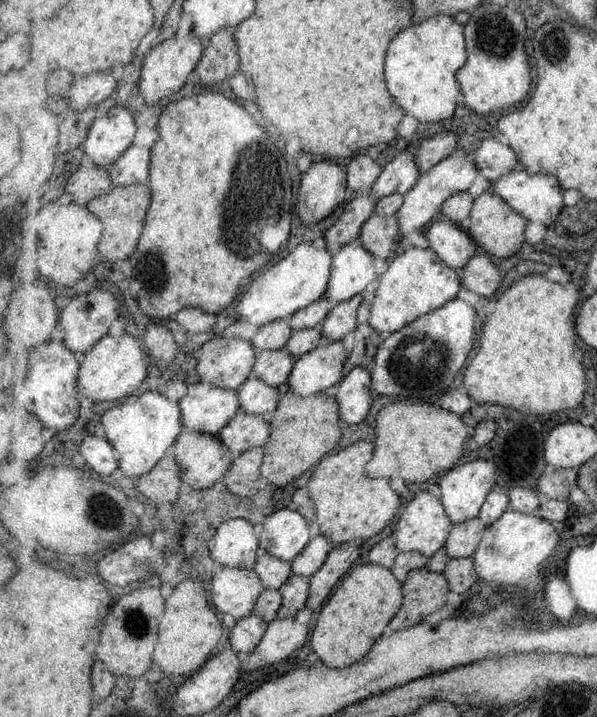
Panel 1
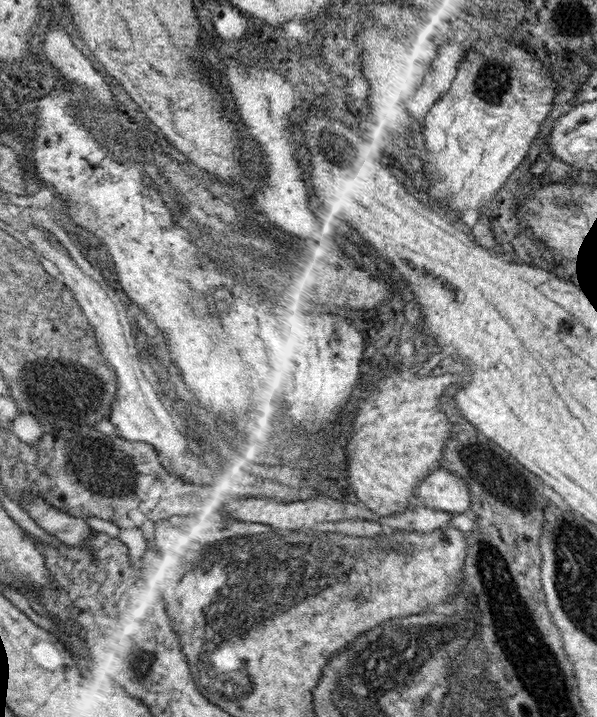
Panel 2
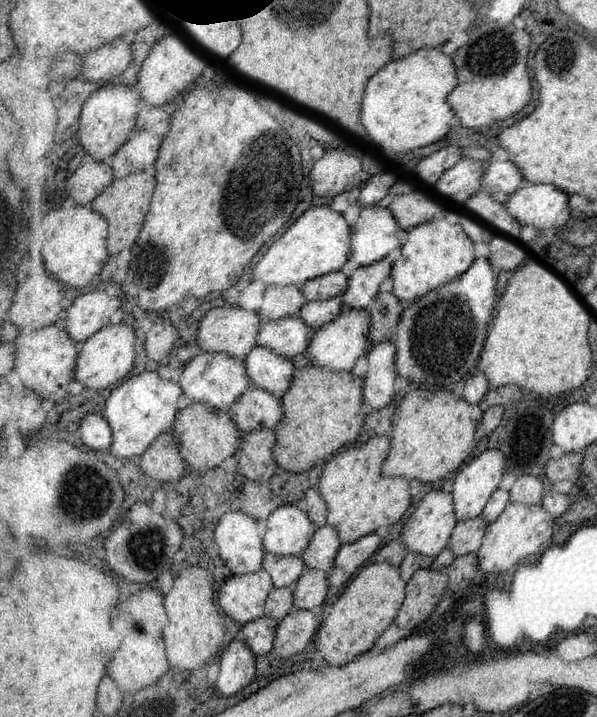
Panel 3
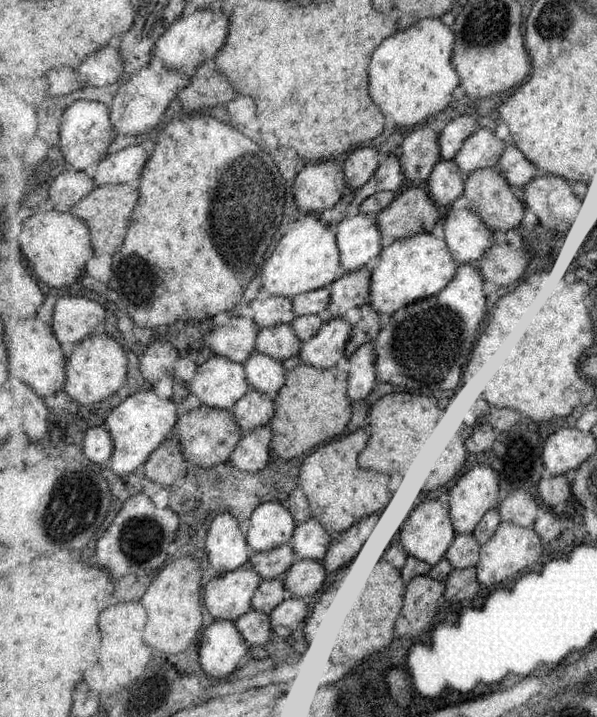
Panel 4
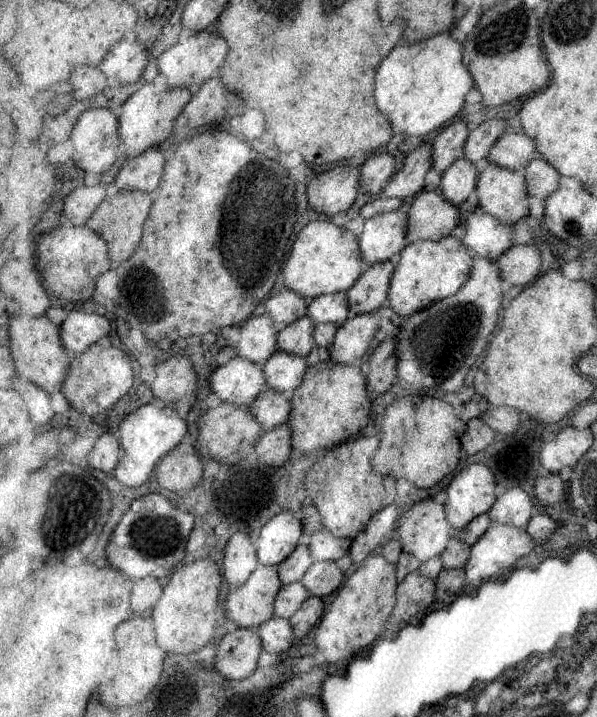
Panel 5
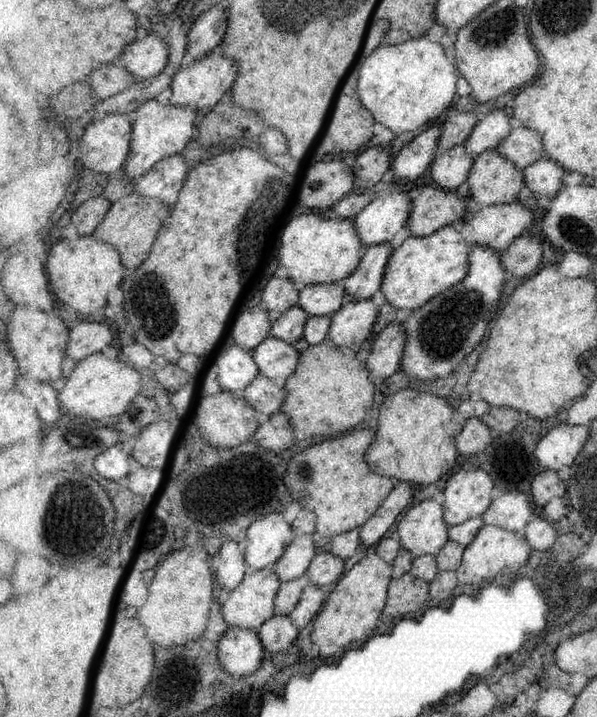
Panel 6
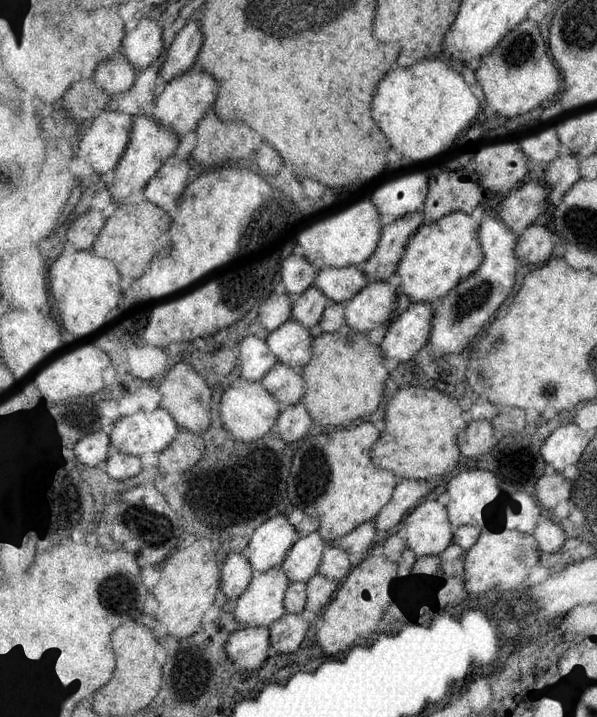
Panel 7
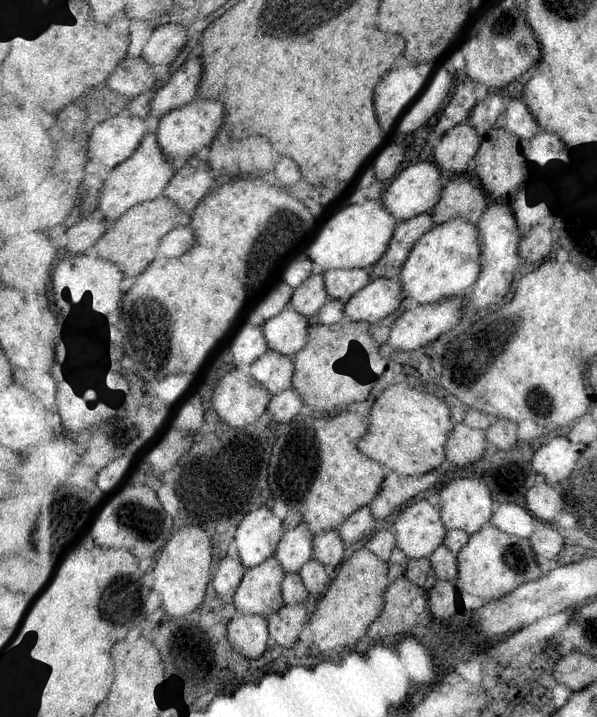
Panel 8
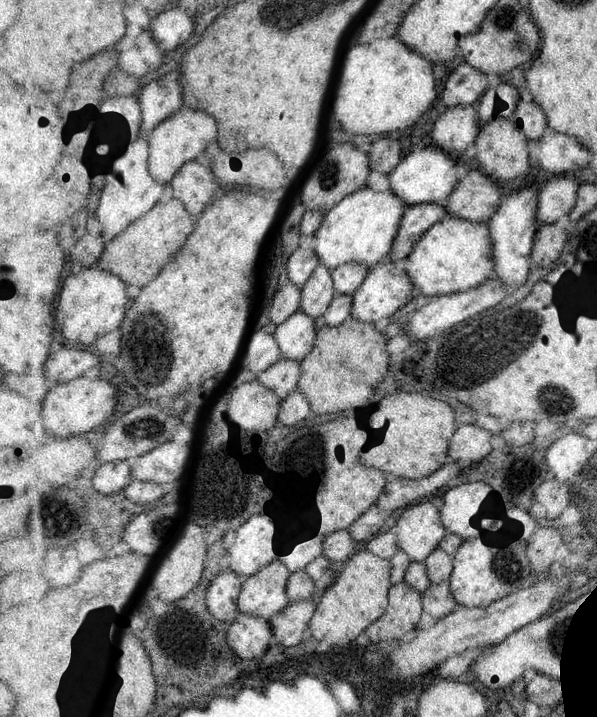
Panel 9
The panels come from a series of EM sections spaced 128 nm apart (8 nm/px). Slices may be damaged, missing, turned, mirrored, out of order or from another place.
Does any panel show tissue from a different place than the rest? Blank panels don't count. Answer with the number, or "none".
2

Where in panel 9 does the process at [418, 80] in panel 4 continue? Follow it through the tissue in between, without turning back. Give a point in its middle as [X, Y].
[380, 88]

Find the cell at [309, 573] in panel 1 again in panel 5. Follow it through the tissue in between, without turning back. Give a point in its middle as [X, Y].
[326, 547]

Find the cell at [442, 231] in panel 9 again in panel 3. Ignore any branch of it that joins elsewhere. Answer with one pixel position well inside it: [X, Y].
[436, 252]

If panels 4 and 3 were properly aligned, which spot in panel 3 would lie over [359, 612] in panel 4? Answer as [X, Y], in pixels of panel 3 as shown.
[357, 609]

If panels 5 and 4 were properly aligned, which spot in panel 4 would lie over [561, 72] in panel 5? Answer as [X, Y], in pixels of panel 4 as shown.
[546, 63]

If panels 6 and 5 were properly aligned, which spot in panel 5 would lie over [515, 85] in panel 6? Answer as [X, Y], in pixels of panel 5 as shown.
[527, 90]

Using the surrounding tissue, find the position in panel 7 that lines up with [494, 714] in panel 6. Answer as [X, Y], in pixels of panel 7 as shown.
[498, 714]

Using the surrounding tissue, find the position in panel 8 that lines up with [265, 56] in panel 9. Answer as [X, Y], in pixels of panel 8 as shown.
[267, 59]

